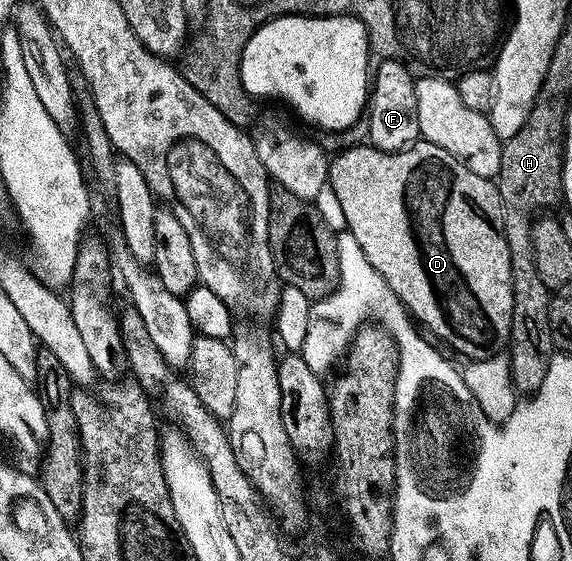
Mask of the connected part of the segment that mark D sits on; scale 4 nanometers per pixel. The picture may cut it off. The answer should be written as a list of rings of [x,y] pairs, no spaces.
[[[418,141],[401,151],[380,151],[378,147],[366,145],[352,147],[346,151],[336,152],[329,164],[328,190],[333,190],[337,198],[337,207],[345,218],[344,226],[355,235],[359,246],[366,254],[367,261],[386,279],[387,285],[395,292],[404,310],[420,326],[425,326],[430,336],[438,335],[449,347],[454,347],[466,360],[489,359],[492,355],[502,354],[508,348],[509,334],[513,328],[513,251],[509,248],[509,239],[505,236],[507,224],[505,208],[501,206],[501,194],[497,192],[497,184],[493,179],[479,177],[479,173],[471,173],[465,163],[458,161],[447,149],[439,149],[439,145]]]

